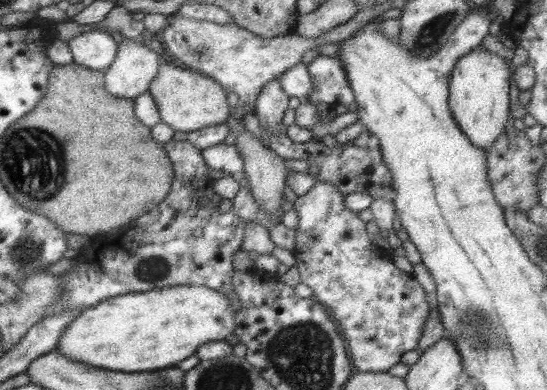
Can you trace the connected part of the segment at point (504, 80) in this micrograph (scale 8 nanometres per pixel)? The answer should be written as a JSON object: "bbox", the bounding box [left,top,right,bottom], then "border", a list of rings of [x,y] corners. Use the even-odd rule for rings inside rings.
{"bbox":[448,46,511,151],"border":[[[477,46],[457,59],[449,79],[448,105],[459,130],[469,142],[483,151],[501,136],[509,112],[511,65],[496,54]]]}

